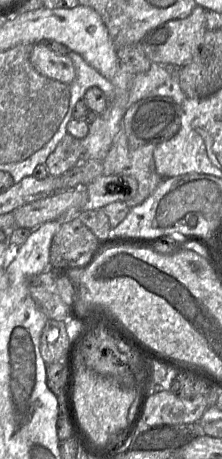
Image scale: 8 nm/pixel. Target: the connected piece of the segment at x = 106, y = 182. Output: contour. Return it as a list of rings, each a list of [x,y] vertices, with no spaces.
[[[121,131],[102,160],[104,174],[85,187],[87,202],[84,210],[103,209],[113,202],[125,202],[130,208],[142,203],[157,187],[162,177],[156,172],[153,151],[156,145],[133,148]]]

